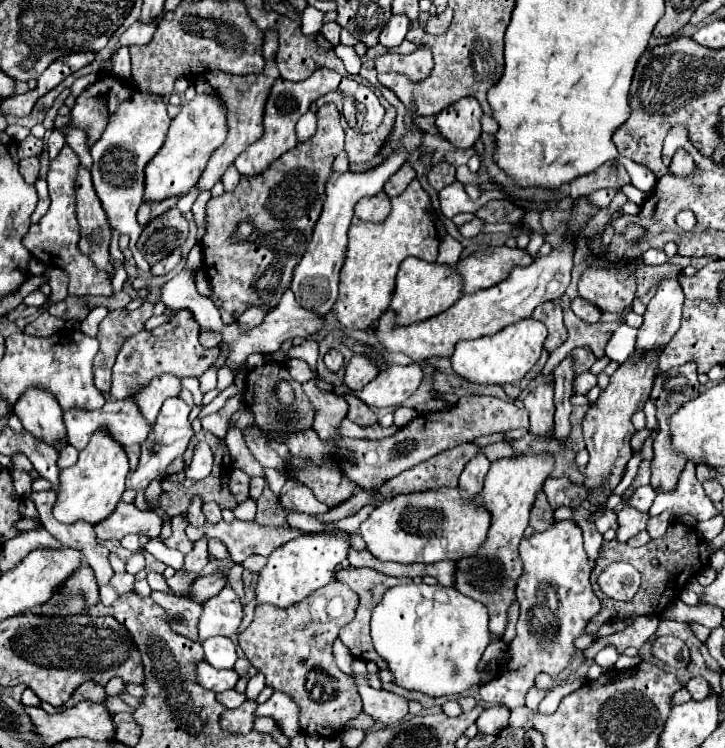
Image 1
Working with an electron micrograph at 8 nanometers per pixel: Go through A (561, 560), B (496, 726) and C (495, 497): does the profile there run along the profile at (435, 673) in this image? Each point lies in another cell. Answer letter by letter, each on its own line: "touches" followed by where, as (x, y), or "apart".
A: touches (486, 682)
B: apart
C: touches (479, 602)

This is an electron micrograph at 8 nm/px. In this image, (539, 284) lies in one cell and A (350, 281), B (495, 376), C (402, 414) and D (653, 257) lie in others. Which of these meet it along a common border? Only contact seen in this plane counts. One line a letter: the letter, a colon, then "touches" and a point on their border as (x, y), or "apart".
A: touches (379, 317)
B: touches (487, 334)
C: apart
D: apart

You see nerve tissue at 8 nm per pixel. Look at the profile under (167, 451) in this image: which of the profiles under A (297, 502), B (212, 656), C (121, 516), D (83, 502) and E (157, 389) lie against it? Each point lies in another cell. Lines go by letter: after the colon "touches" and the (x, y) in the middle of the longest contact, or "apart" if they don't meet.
A: apart
B: apart
C: touches (139, 508)
D: touches (126, 479)
E: touches (163, 403)

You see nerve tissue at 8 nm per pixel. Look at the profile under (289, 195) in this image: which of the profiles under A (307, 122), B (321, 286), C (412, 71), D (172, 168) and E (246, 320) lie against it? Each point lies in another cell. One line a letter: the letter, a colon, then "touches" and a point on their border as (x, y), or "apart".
A: touches (315, 131)
B: touches (313, 228)
C: apart
D: apart
E: touches (251, 307)

